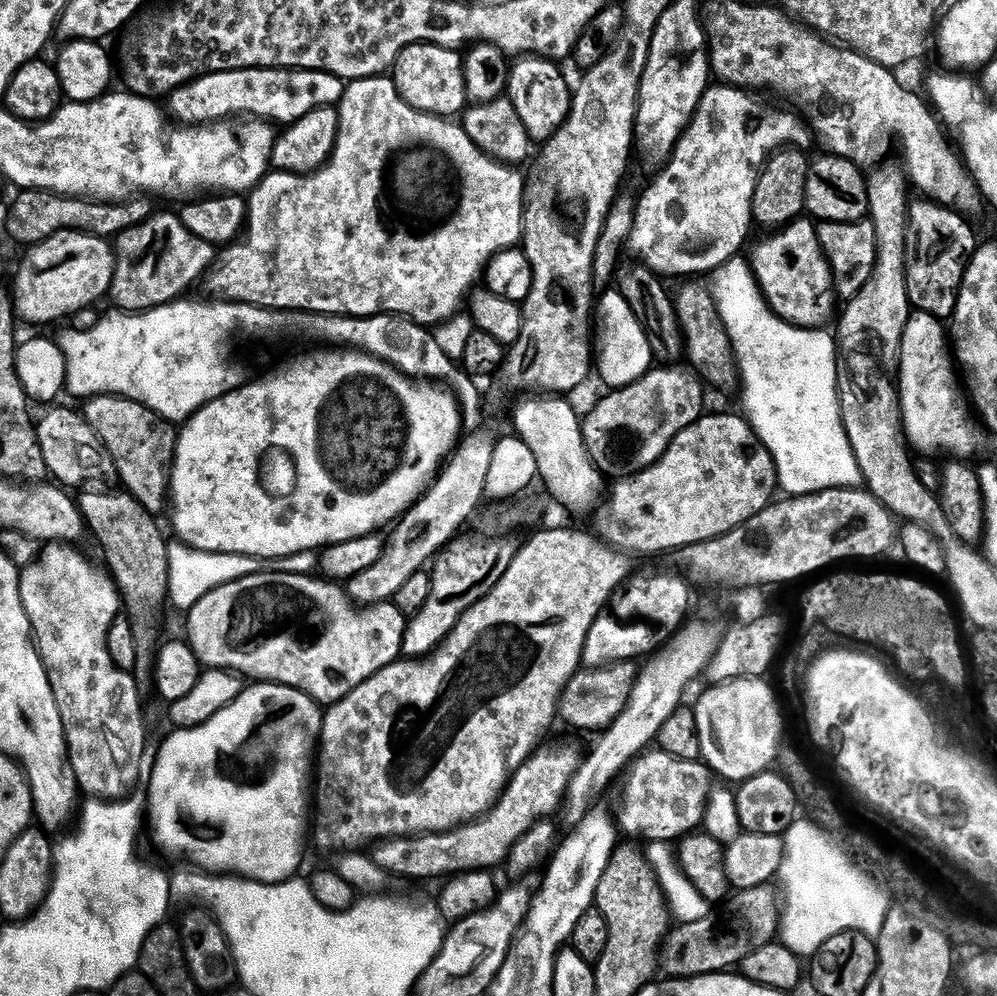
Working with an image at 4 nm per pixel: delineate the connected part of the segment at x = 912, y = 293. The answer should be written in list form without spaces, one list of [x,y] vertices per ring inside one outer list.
[[[928,198],[908,205],[908,231],[914,237],[914,255],[906,264],[908,302],[915,311],[945,322],[951,321],[958,306],[962,278],[978,247],[975,230],[964,220],[961,213]]]

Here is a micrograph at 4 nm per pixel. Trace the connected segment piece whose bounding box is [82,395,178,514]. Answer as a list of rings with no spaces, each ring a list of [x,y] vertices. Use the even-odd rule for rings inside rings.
[[[98,395],[93,396],[82,408],[82,415],[104,443],[104,449],[112,456],[112,463],[116,466],[116,476],[123,487],[138,503],[153,514],[165,511],[170,500],[170,477],[172,462],[176,459],[176,441],[178,432],[169,421],[164,420],[156,412],[152,412],[145,404],[130,401],[126,397]]]

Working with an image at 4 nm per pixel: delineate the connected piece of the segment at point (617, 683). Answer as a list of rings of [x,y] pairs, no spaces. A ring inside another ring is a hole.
[[[622,660],[618,664],[610,664],[603,668],[585,667],[574,673],[560,696],[559,719],[565,720],[572,728],[581,728],[584,732],[599,733],[608,729],[628,705],[632,689],[638,679],[636,667],[633,661]]]

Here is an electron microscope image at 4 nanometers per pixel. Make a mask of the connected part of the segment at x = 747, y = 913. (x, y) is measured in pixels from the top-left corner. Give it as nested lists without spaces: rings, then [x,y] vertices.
[[[772,884],[746,888],[737,891],[736,897],[733,895],[717,916],[716,913],[709,914],[706,918],[698,918],[698,922],[677,923],[660,946],[658,964],[663,975],[668,978],[687,978],[726,972],[740,966],[756,948],[773,943],[780,927],[780,904],[774,894],[776,892]]]

